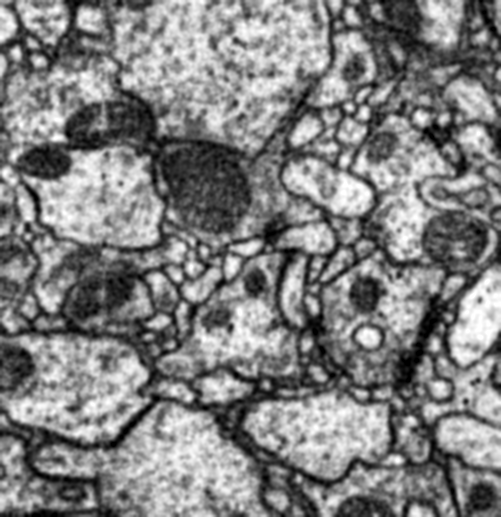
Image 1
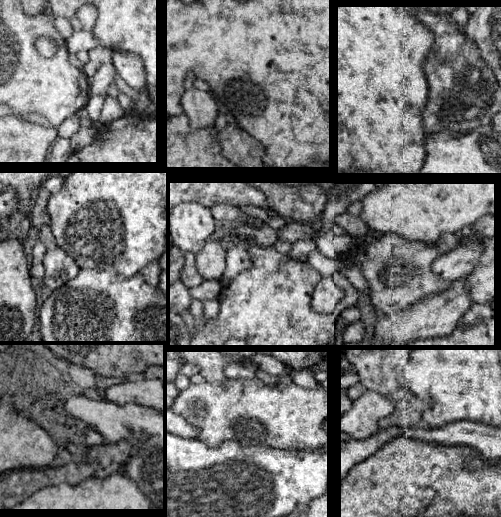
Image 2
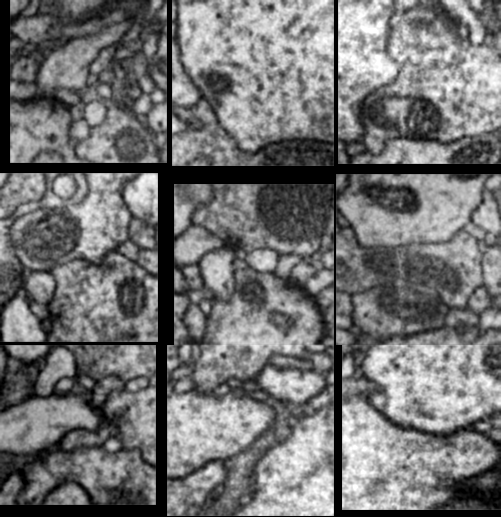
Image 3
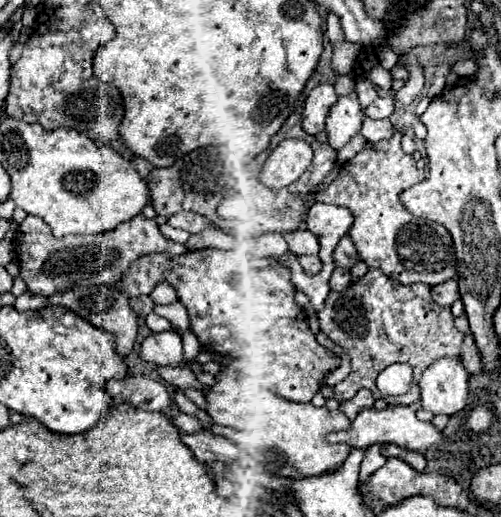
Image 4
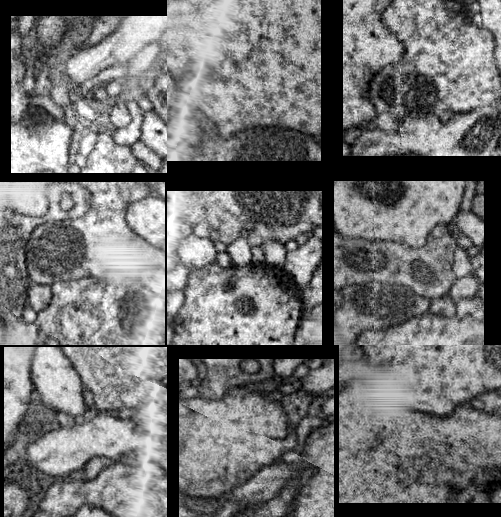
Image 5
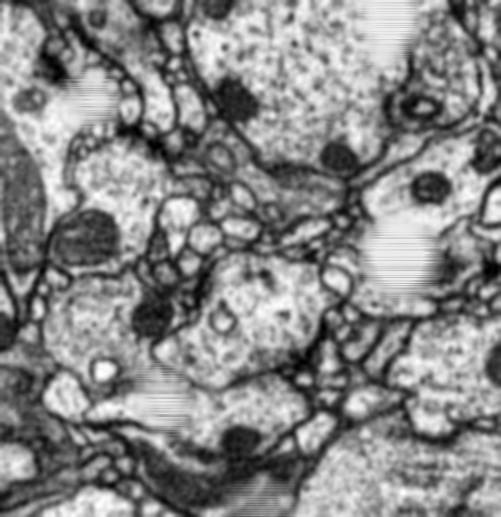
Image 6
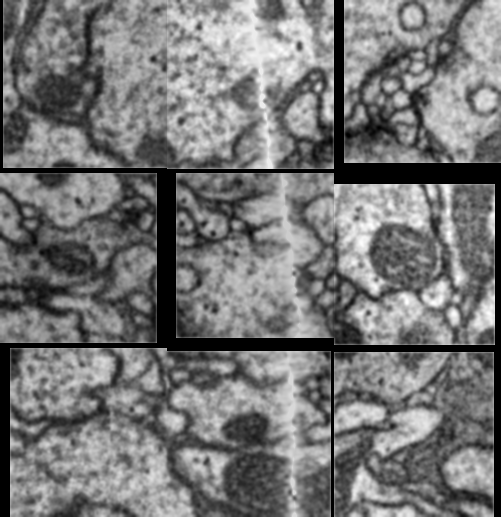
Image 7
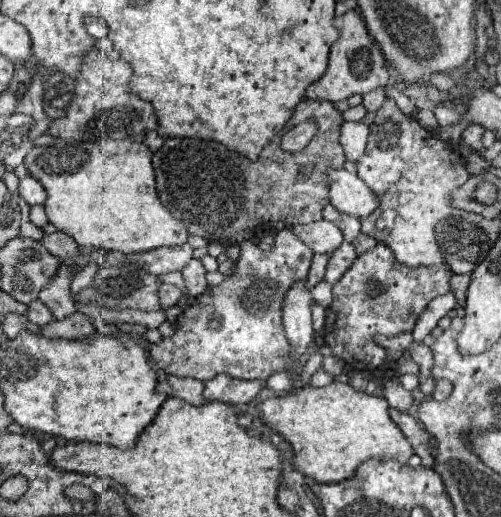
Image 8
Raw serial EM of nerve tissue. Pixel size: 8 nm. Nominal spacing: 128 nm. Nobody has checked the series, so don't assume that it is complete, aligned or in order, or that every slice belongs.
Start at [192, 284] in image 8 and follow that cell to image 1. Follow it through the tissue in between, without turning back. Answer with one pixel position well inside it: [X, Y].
[192, 270]

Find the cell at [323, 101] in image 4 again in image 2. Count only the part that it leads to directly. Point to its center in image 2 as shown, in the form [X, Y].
[202, 110]

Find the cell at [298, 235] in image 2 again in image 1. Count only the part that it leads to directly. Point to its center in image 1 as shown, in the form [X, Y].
[292, 285]

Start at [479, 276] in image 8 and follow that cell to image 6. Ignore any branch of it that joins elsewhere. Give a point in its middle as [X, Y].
[63, 397]

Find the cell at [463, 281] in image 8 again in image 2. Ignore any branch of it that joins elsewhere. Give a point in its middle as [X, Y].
[60, 268]

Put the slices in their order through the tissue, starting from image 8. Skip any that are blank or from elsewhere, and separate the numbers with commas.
8, 1, 3, 5, 4, 6, 7, 2

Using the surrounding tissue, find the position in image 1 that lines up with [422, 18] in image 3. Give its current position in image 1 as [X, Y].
[82, 27]

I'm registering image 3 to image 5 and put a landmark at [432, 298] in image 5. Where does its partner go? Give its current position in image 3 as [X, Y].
[459, 303]

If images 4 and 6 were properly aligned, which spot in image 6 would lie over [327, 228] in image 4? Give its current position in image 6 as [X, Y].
[174, 220]

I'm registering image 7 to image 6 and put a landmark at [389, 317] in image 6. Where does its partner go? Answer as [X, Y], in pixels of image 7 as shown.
[99, 307]

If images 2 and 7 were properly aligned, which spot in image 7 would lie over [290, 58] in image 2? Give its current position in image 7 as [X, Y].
[203, 53]

